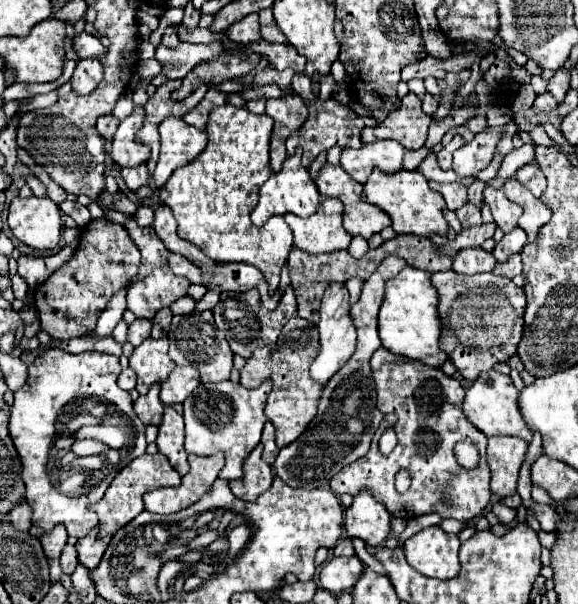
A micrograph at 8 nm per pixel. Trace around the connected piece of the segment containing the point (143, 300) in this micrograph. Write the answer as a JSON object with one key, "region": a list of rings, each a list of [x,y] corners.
{"region":[[[127,215],[125,221],[125,229],[131,235],[133,243],[139,247],[141,251],[141,265],[139,265],[139,273],[133,277],[131,285],[127,287],[127,309],[131,313],[135,313],[135,317],[145,317],[145,319],[153,319],[155,313],[163,307],[169,307],[171,303],[175,303],[179,297],[187,295],[189,289],[189,281],[183,277],[177,277],[175,273],[171,273],[167,257],[169,257],[169,249],[165,247],[165,243],[157,237],[153,227],[139,227],[133,215]]]}

